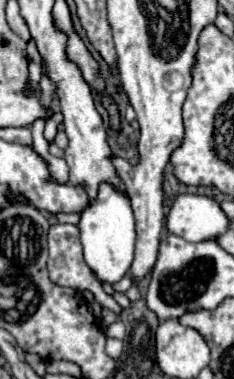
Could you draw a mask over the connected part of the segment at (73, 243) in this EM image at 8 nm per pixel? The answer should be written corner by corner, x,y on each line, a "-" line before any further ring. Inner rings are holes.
54,224
50,226
48,230
48,248
50,248
50,260
48,260
48,272
50,272
50,278
60,284
60,286
68,286
68,288
74,288
76,292
82,292
82,290
90,290
94,296
96,296
96,302
104,308
110,308
114,314
120,314
122,308
118,306
118,302
106,294
100,286
100,282
96,280
94,272
88,268
88,264
84,262
82,258
82,244
80,244
80,230
74,226
74,224

